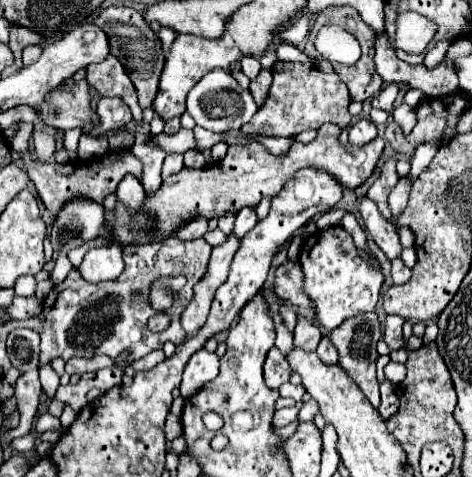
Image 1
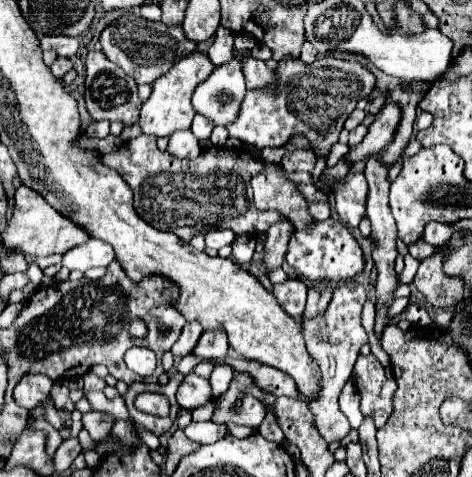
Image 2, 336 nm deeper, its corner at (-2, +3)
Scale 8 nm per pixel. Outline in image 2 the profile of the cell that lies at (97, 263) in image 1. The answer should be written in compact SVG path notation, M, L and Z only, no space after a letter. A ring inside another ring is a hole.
M90 238L88 242L68 250L62 258L62 266L70 268L70 270L86 272L96 266L108 266L112 260L114 260L112 248L100 240Z

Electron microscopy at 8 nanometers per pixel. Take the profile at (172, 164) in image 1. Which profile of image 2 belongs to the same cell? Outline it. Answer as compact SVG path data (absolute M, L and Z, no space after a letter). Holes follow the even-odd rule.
M190 130L184 132L174 132L170 136L170 144L168 144L168 152L176 158L190 158L194 160L200 154L200 142L194 138L194 134Z

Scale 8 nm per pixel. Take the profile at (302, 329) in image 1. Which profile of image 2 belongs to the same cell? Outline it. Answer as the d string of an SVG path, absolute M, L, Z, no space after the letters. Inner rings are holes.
M288 278L282 284L274 284L272 294L276 296L278 304L288 312L292 318L302 318L304 304L306 304L306 290L308 286L300 278Z

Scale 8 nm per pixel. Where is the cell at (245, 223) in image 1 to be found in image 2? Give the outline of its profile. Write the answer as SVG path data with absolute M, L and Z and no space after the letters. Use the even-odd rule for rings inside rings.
M212 230L212 232L206 234L206 248L218 250L218 248L222 248L226 244L232 244L234 238L236 236L230 230Z

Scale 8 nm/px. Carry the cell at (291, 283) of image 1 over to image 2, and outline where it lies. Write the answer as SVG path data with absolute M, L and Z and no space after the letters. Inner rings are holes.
M370 353L358 356L354 366L356 384L360 392L360 410L364 416L372 416L376 428L382 428L392 414L392 396L396 390L395 378L388 378L379 360Z

